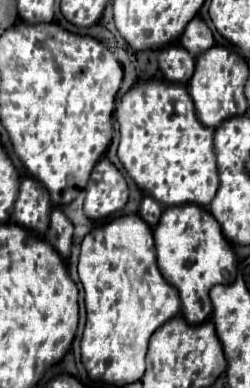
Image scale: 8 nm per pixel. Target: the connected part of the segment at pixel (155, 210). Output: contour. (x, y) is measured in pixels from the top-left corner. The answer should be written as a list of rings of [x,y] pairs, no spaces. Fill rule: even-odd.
[[[144,196],[142,200],[142,206],[140,206],[140,212],[138,212],[152,228],[156,226],[156,222],[160,220],[160,214],[162,214],[162,206],[160,202],[156,202],[152,196]]]

